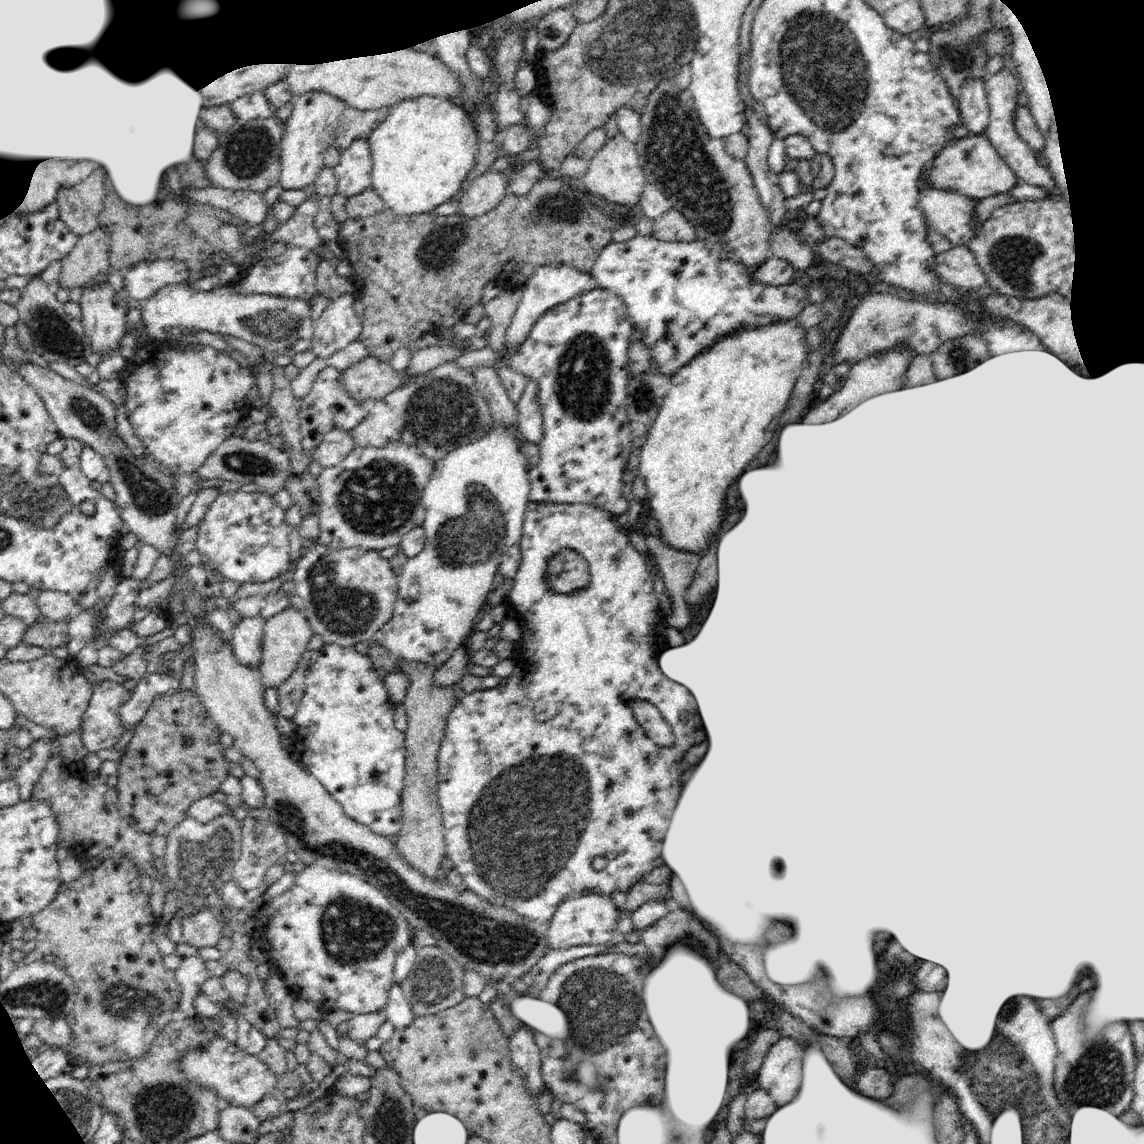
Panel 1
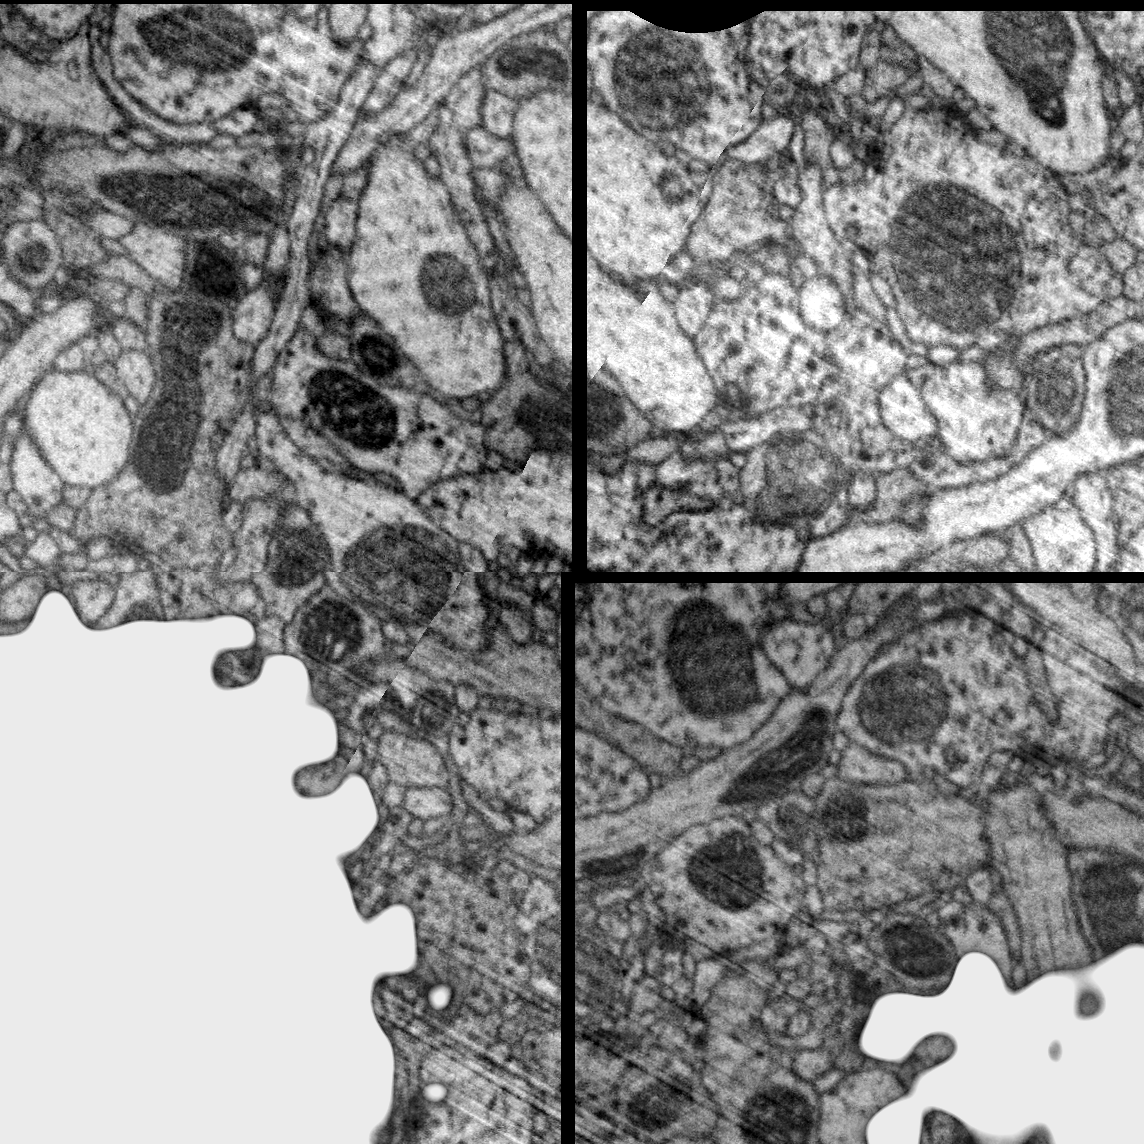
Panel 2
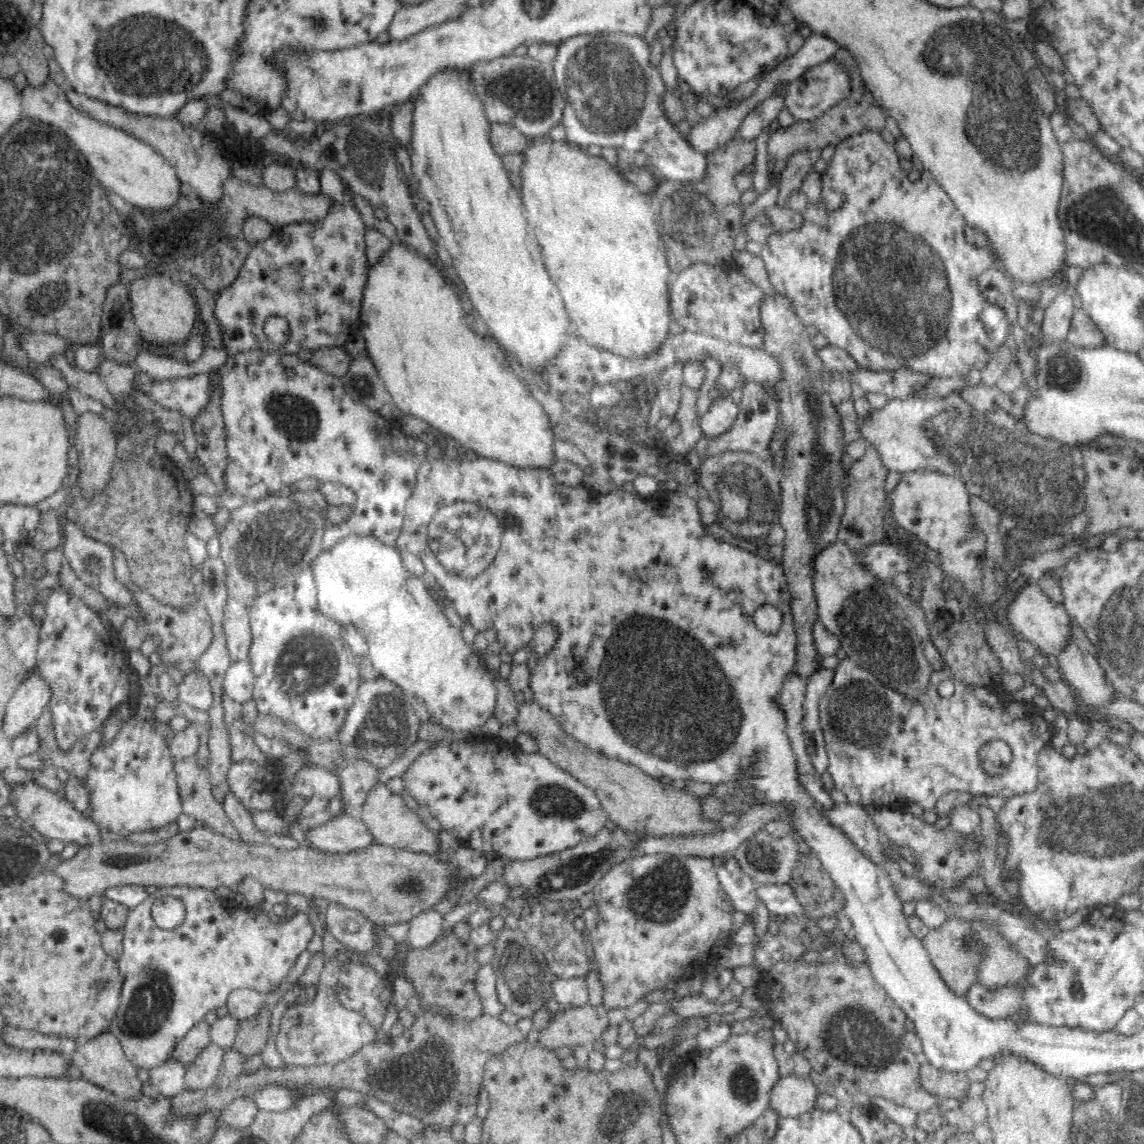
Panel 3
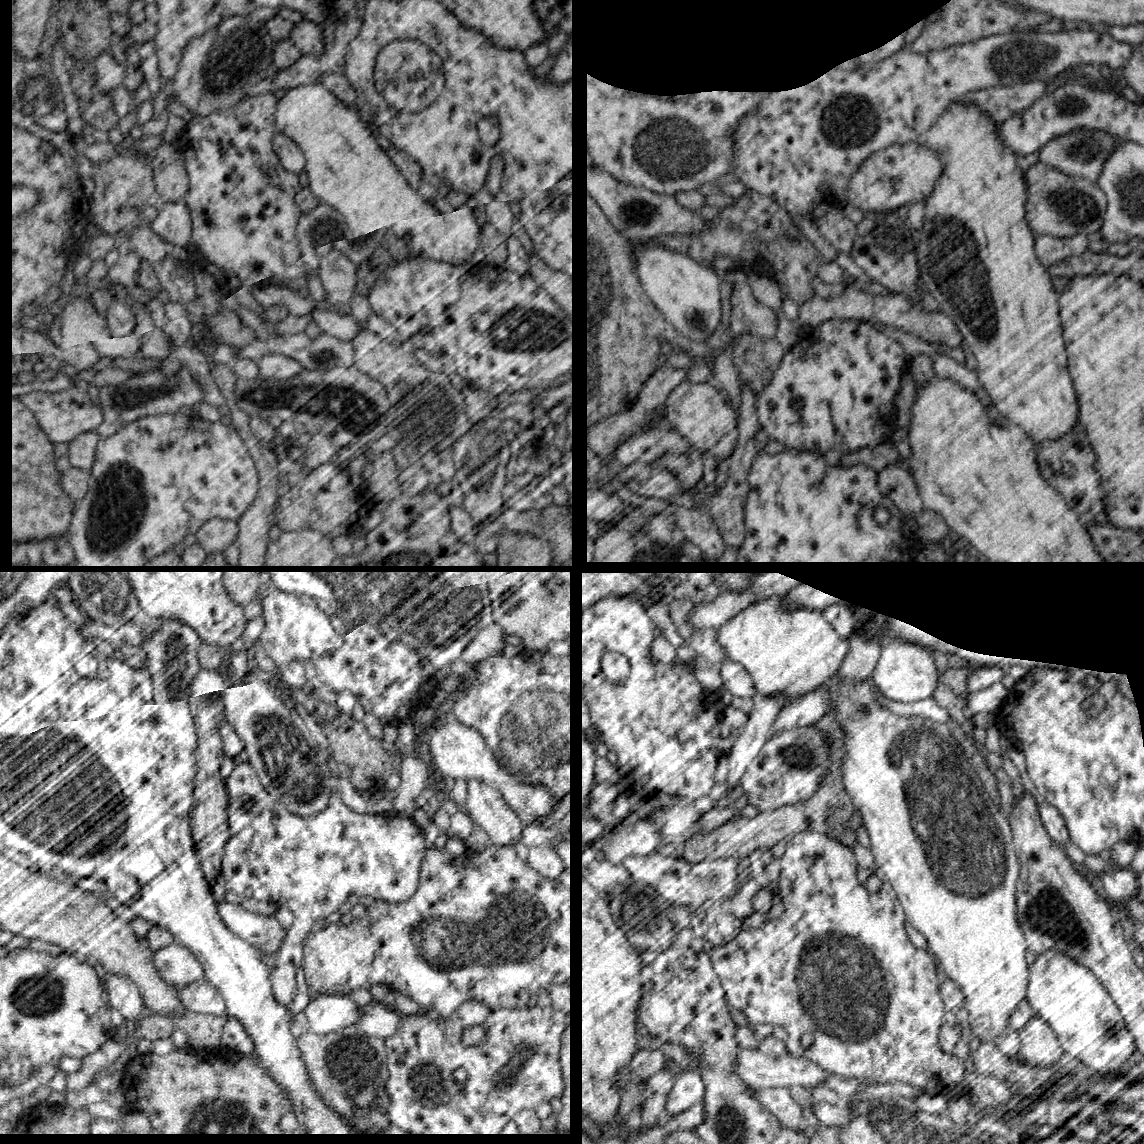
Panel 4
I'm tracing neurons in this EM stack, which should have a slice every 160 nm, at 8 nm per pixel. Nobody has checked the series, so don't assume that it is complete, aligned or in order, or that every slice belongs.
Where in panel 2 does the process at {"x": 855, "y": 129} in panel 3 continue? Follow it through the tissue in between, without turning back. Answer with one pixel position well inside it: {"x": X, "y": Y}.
{"x": 893, "y": 50}

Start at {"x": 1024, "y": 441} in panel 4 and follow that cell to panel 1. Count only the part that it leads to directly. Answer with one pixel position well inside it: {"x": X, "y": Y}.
{"x": 726, "y": 403}

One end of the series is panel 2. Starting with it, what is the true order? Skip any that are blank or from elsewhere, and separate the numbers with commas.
2, 1, 3, 4

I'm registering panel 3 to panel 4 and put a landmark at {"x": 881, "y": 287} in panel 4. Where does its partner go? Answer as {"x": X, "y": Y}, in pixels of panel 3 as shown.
{"x": 353, "y": 187}

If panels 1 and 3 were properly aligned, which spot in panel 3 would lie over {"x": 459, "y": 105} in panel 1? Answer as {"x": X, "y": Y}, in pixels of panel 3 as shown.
{"x": 6, "y": 389}

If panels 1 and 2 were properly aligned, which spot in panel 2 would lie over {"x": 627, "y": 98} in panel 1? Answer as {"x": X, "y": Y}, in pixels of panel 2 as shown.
{"x": 123, "y": 225}

